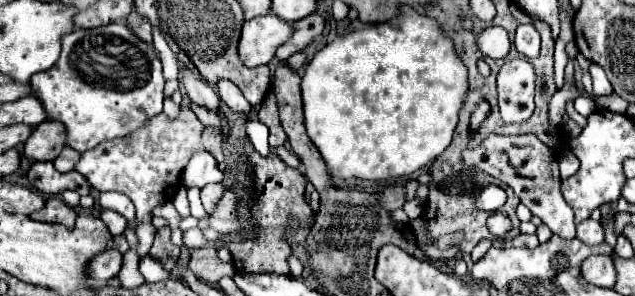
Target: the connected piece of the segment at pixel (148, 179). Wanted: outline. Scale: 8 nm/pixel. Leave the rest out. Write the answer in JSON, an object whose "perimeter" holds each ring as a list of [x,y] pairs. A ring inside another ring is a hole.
{"perimeter":[[[181,105],[179,115],[175,119],[167,119],[165,113],[159,113],[147,121],[147,125],[139,127],[139,131],[127,137],[115,137],[111,141],[103,141],[95,149],[89,149],[81,155],[75,169],[89,179],[93,189],[97,191],[119,191],[127,195],[137,207],[137,237],[139,237],[139,257],[145,257],[153,245],[153,237],[157,229],[151,225],[153,207],[159,203],[167,203],[175,197],[181,173],[185,171],[193,153],[203,151],[201,143],[203,125],[189,105]]]}

